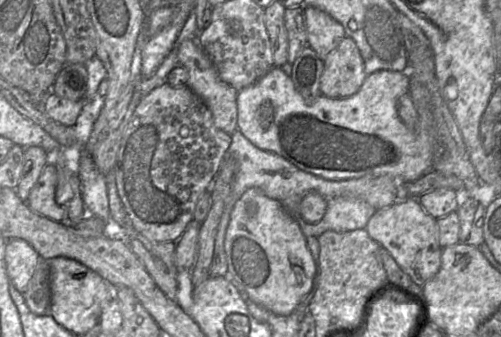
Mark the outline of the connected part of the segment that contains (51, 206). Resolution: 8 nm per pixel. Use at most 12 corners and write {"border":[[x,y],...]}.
{"border":[[47,163],[26,204],[37,214],[65,222],[55,201],[58,170]]}

